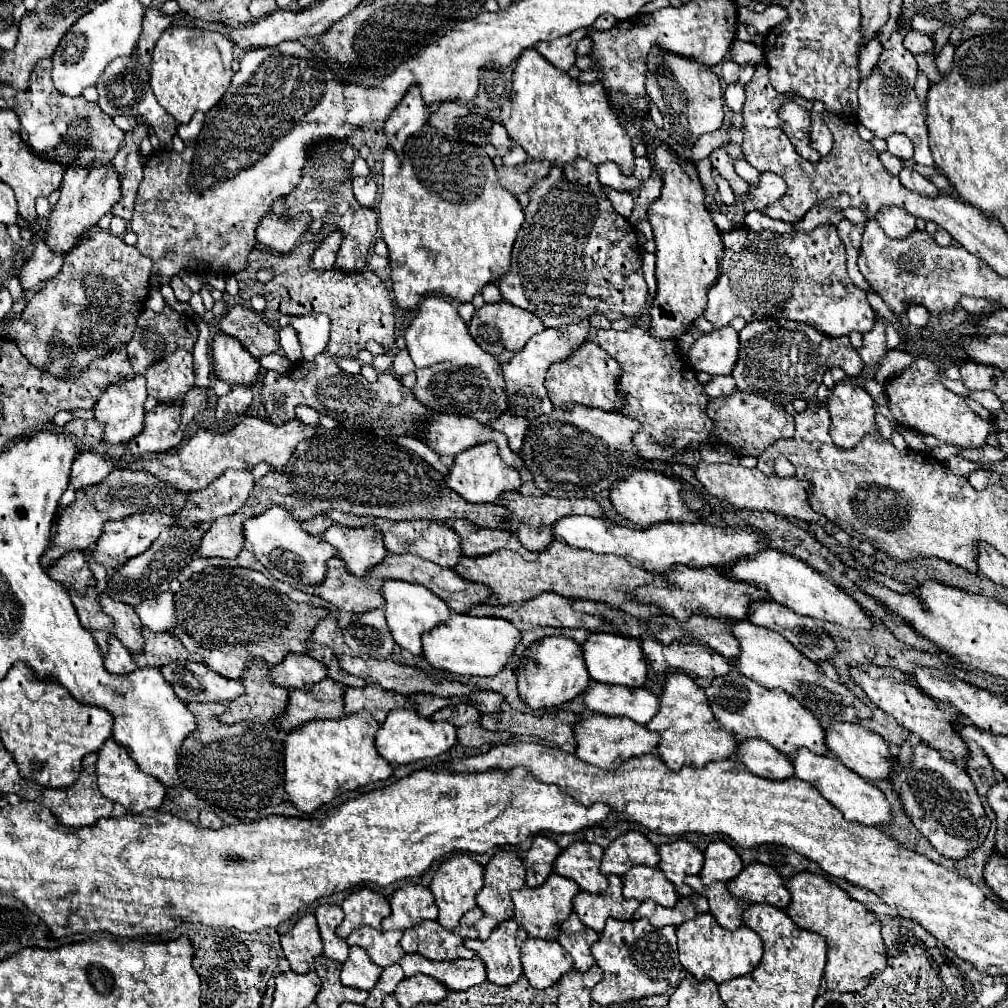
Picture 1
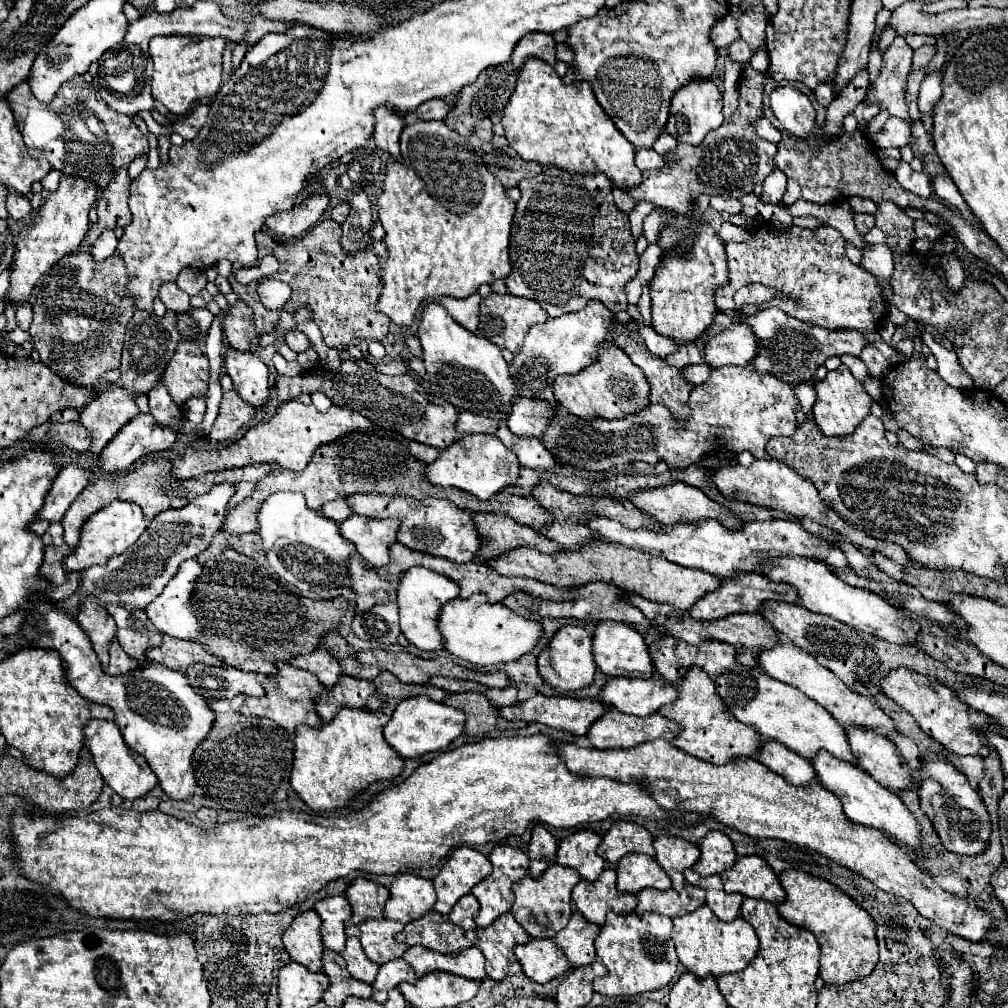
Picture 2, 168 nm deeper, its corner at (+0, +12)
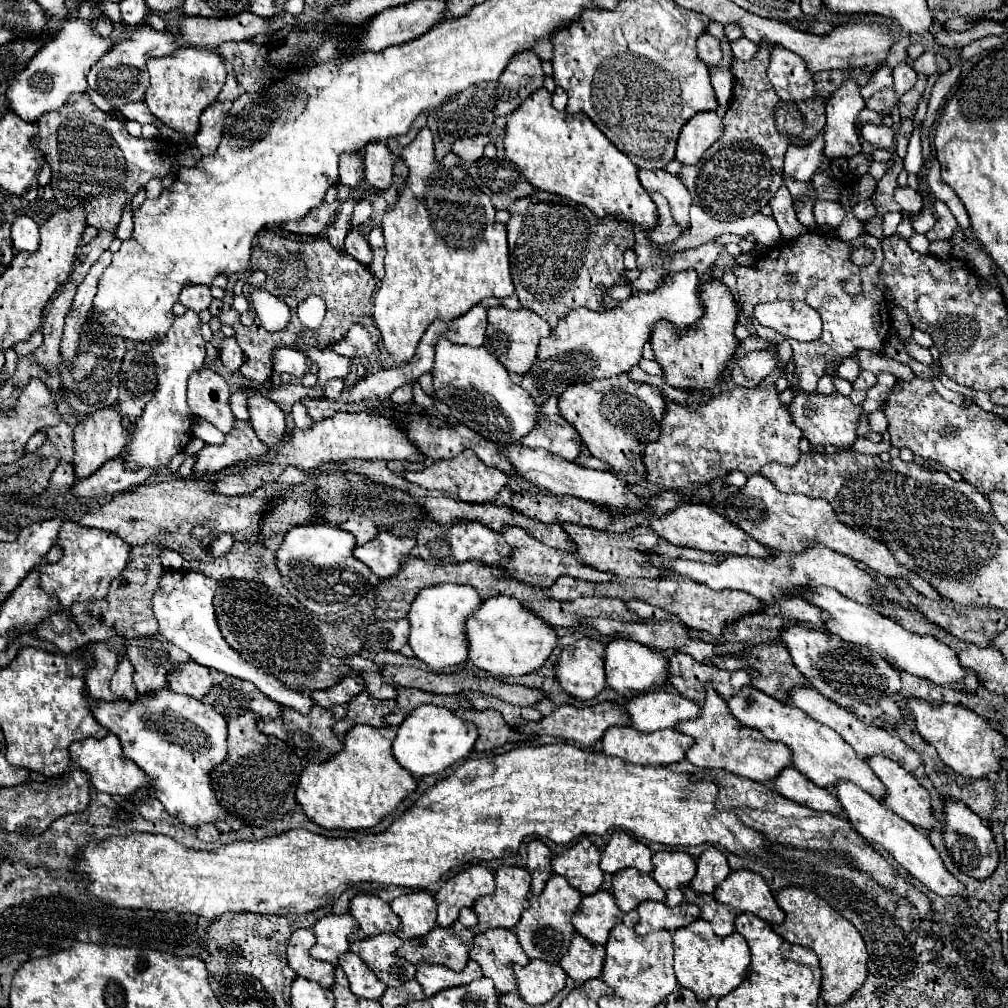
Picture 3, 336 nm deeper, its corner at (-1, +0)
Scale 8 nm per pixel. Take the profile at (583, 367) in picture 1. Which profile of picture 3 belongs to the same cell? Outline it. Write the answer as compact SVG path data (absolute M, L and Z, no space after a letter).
M626 374L590 384L574 384L558 398L562 418L574 426L582 436L590 454L610 466L614 474L626 478L628 486L646 482L646 468L642 462L644 446L656 442L660 436L660 422L664 418L664 396L646 384L630 382Z

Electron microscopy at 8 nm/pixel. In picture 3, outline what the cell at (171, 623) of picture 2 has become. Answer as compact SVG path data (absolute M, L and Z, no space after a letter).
M168 570L164 578L160 580L160 586L156 590L156 596L152 596L152 608L160 624L160 634L172 642L174 646L188 652L200 666L214 668L218 672L224 672L228 676L248 680L252 682L262 694L272 698L274 702L294 708L300 714L308 714L314 706L310 696L304 696L296 690L284 688L272 674L266 674L264 670L252 666L246 662L236 650L228 646L224 640L218 622L216 622L216 610L214 610L214 596L216 596L218 582L200 574L200 572L186 572L186 570Z

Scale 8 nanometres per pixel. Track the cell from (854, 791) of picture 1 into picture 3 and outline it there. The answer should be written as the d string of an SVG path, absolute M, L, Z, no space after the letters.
M840 782L830 792L836 794L836 798L840 800L842 808L846 810L852 826L860 832L860 836L866 838L868 842L880 844L910 876L920 880L928 890L932 890L938 896L962 896L962 898L966 898L966 886L962 882L958 882L946 870L942 858L938 856L938 852L934 850L934 846L930 844L928 836L922 830L916 830L914 826L910 826L910 822L902 820L888 806L874 800L868 792L864 792L862 788L858 788L852 782Z

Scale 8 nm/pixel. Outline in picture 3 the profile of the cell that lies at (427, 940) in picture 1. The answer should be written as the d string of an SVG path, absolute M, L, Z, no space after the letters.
M456 921L450 928L436 926L430 934L422 938L404 940L402 948L398 950L398 956L406 958L416 966L442 964L450 970L460 972L468 962L468 952L473 939L474 933Z

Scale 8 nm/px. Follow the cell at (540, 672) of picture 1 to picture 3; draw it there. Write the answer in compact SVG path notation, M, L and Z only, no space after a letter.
M582 638L564 648L556 666L556 680L562 690L578 700L590 700L600 694L608 686L604 650L606 646L592 638Z

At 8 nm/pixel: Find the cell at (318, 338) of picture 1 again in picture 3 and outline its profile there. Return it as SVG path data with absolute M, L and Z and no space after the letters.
M278 348L272 356L274 372L290 374L292 378L302 378L308 372L306 356L296 348Z

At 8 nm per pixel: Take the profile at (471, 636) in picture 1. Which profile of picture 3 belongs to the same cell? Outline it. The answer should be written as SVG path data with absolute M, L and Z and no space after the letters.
M494 596L482 604L466 624L470 644L468 660L492 676L524 676L542 668L558 644L554 628L510 596Z

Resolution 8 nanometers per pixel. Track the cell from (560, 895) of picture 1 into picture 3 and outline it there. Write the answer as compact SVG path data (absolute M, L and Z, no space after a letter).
M552 874L550 880L546 882L542 894L538 896L530 896L530 908L526 908L522 912L520 922L516 924L514 932L518 936L520 946L524 948L526 956L530 960L544 960L550 964L558 964L560 958L568 952L570 940L574 936L574 926L572 926L572 916L578 910L582 900L582 894L572 888L566 878Z

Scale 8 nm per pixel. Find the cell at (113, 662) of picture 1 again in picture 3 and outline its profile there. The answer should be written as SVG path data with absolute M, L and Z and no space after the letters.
M122 658L118 668L116 668L116 674L112 676L112 682L110 682L110 690L120 698L120 700L126 700L126 702L134 702L138 698L136 694L136 688L132 684L132 664L128 662L128 658Z

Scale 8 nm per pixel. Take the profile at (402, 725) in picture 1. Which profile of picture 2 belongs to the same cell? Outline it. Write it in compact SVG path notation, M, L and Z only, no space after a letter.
M415 696L415 698L405 698L403 702L397 704L391 720L383 728L383 734L387 744L393 750L397 750L401 758L415 758L449 746L463 732L463 724L465 724L465 714L461 710L445 706L441 702L433 702L427 696Z

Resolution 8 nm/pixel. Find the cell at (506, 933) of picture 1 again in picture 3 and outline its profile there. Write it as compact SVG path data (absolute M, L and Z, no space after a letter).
M492 928L474 936L470 958L480 964L486 978L490 978L500 994L516 990L516 976L512 964L526 966L530 960L518 944L512 930Z

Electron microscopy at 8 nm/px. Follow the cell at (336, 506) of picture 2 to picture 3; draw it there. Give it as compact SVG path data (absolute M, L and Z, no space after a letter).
M358 516L358 518L352 518L352 520L346 520L344 524L340 524L342 530L348 530L356 536L358 540L358 546L366 544L368 540L372 540L372 536L378 534L378 528L374 526L372 520L368 520L366 516Z

